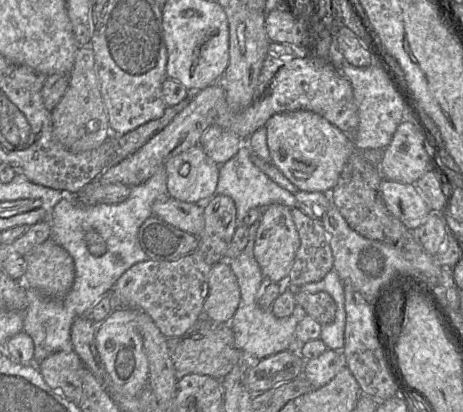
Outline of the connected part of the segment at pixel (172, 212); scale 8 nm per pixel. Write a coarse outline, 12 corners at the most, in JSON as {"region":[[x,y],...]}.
{"region":[[158,199],[157,216],[174,227],[199,236],[203,208],[196,203]]}

